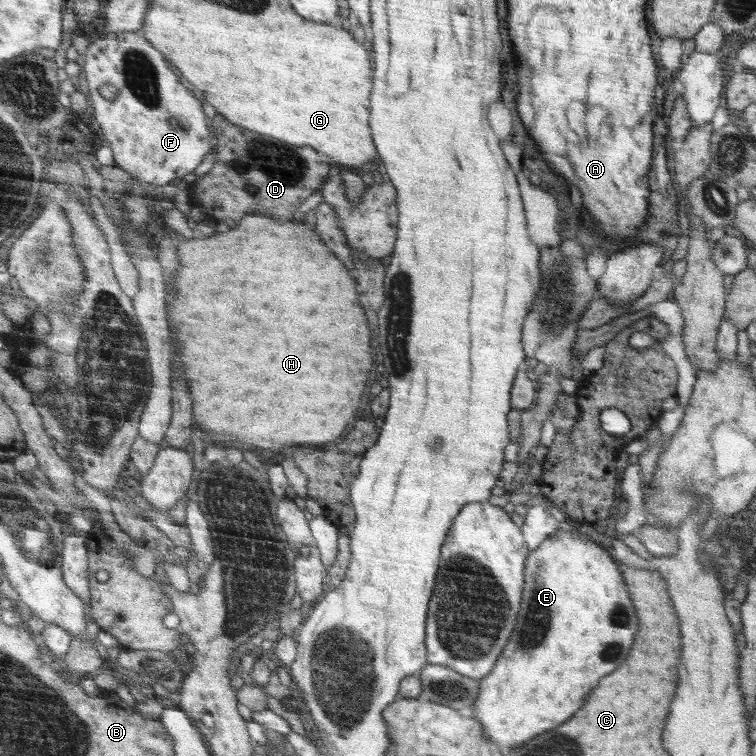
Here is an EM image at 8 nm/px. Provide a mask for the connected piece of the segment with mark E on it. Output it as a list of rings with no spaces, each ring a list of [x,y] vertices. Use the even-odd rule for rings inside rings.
[[[585,529],[579,534],[570,532],[556,532],[549,535],[546,540],[540,543],[540,546],[526,557],[526,570],[524,570],[524,594],[522,594],[522,610],[516,622],[516,628],[506,644],[506,648],[502,650],[502,654],[498,655],[492,670],[484,676],[479,682],[479,696],[473,704],[474,718],[476,720],[484,720],[484,728],[488,728],[488,740],[492,740],[494,744],[498,744],[500,748],[518,748],[522,742],[532,740],[534,736],[552,730],[556,726],[560,726],[562,722],[566,722],[568,718],[572,718],[572,714],[584,704],[586,696],[592,692],[592,688],[600,682],[602,676],[610,674],[612,670],[616,670],[628,656],[632,642],[634,642],[634,634],[638,630],[638,618],[636,618],[636,609],[632,604],[630,595],[626,590],[623,581],[622,572],[618,572],[618,568],[614,566],[614,562],[610,560],[608,554],[604,554],[600,550],[600,546],[596,546],[592,542],[592,538],[586,535]]]

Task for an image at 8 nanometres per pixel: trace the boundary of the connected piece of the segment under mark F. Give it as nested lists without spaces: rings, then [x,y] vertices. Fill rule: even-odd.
[[[136,31],[100,35],[90,44],[84,65],[91,99],[94,102],[93,122],[99,136],[110,142],[116,165],[141,180],[148,188],[166,185],[175,178],[183,178],[194,172],[194,168],[210,152],[208,136],[211,129],[206,125],[202,102],[198,102],[192,92],[188,92],[180,84],[178,76],[164,62],[162,52],[154,50],[154,45],[146,36],[142,37]],[[108,84],[119,90],[114,101],[106,100],[100,94],[100,88]]]

